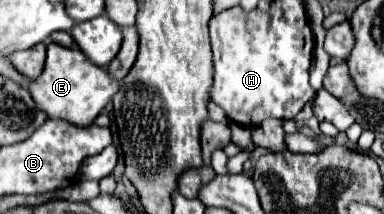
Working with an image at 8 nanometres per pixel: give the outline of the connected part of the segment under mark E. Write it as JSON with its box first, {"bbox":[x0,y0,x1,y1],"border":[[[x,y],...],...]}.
{"bbox":[28,43,120,125],"border":[[[50,43],[44,71],[30,83],[28,89],[34,97],[34,103],[46,113],[48,119],[70,121],[70,125],[92,125],[100,111],[112,101],[120,89],[120,83],[112,79],[104,67],[98,67],[88,57],[84,57],[80,49],[68,49],[58,43]]]}

